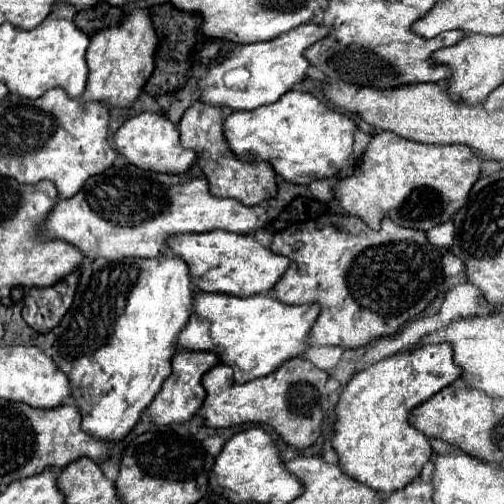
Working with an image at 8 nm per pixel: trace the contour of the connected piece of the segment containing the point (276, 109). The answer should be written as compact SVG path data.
M291 90L283 94L275 104L259 106L255 110L231 112L225 118L225 138L243 160L267 160L293 184L309 184L319 178L333 178L341 170L349 168L349 158L353 154L353 134L357 130L355 122L329 108L325 102L309 92Z

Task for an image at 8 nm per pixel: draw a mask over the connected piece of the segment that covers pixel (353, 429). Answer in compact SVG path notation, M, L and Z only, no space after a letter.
M447 342L397 352L393 356L387 356L387 358L371 364L365 370L355 372L353 378L343 388L337 408L335 408L337 424L335 424L333 448L339 454L339 464L343 468L343 472L377 492L393 492L393 490L407 486L415 478L419 478L423 464L427 464L433 456L433 448L429 444L431 440L423 432L419 432L413 424L409 424L411 412L417 406L425 404L441 388L453 384L457 378L461 378L461 374L463 374L463 370L459 364L455 364L451 344L447 344Z

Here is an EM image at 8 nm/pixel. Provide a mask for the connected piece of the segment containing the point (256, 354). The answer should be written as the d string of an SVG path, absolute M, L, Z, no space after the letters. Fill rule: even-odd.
M199 292L195 296L195 306L193 306L193 316L189 318L187 326L177 338L177 344L187 350L209 350L215 352L227 366L233 368L235 372L235 382L243 384L247 380L263 378L275 372L283 362L301 356L309 348L309 334L311 328L319 316L319 304L301 304L301 306L291 306L279 302L275 296L267 294L255 294L247 298L237 298L231 294L209 294L209 292Z

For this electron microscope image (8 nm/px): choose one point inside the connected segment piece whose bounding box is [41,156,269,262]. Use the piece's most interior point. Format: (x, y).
(126, 211)

